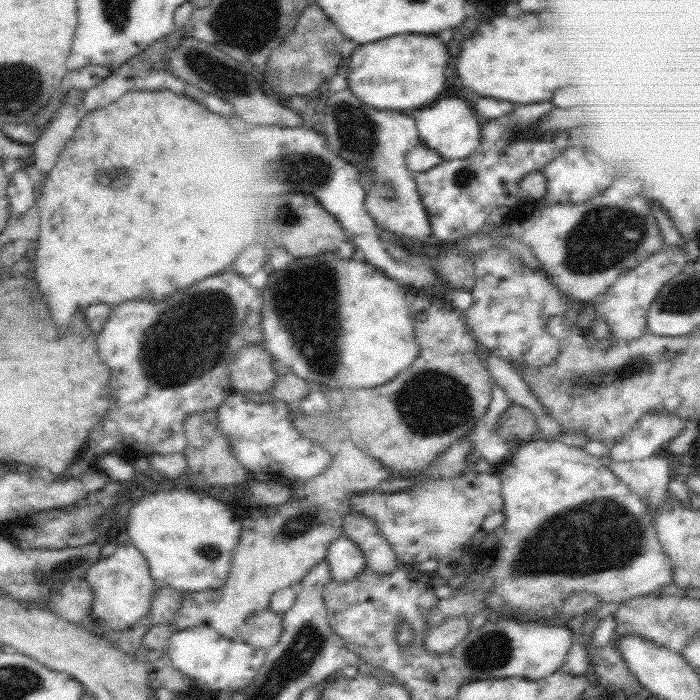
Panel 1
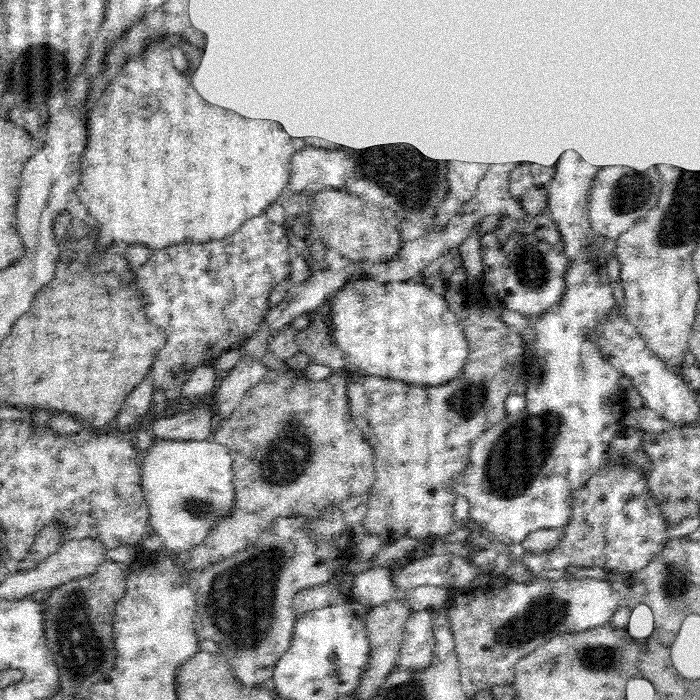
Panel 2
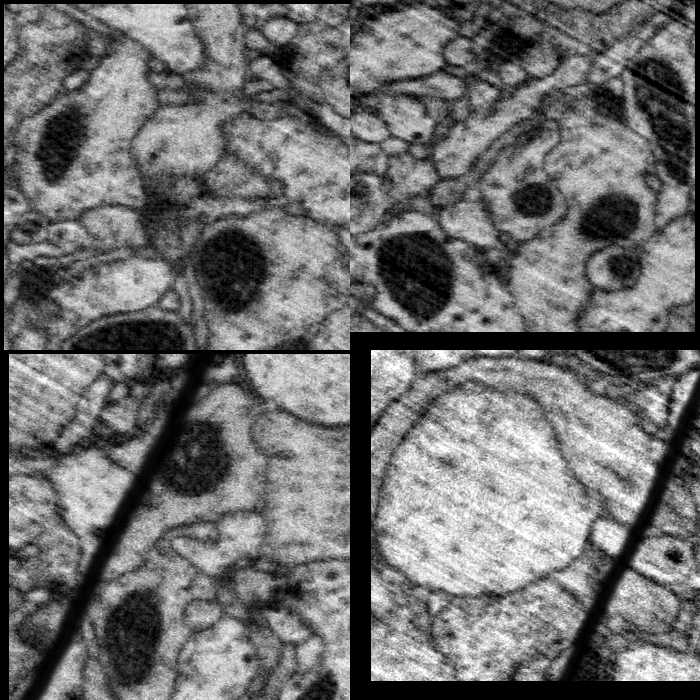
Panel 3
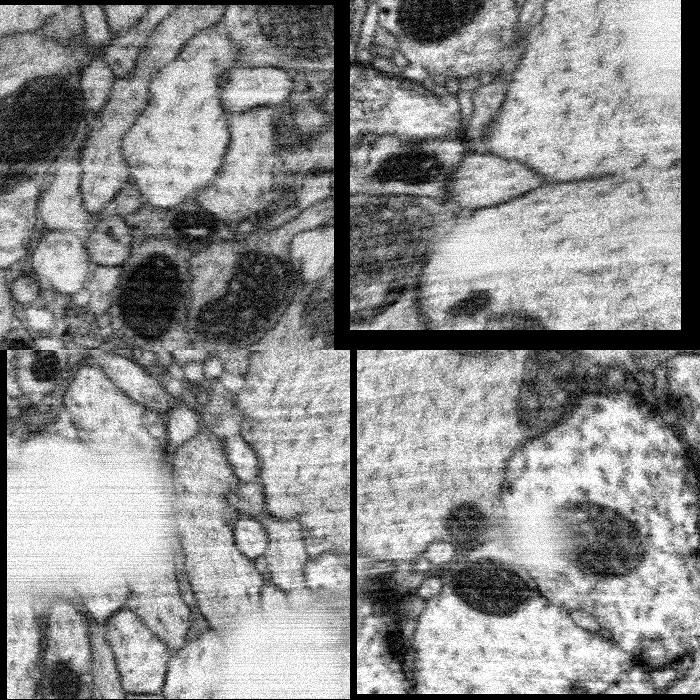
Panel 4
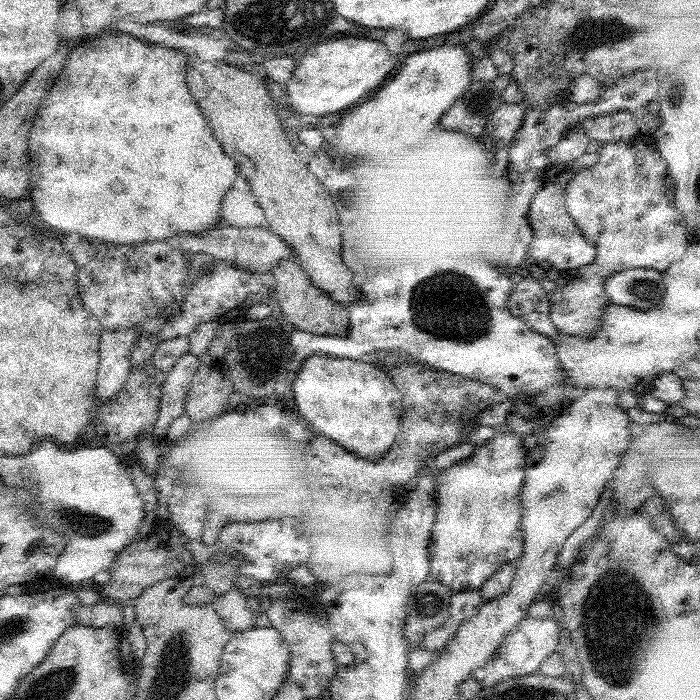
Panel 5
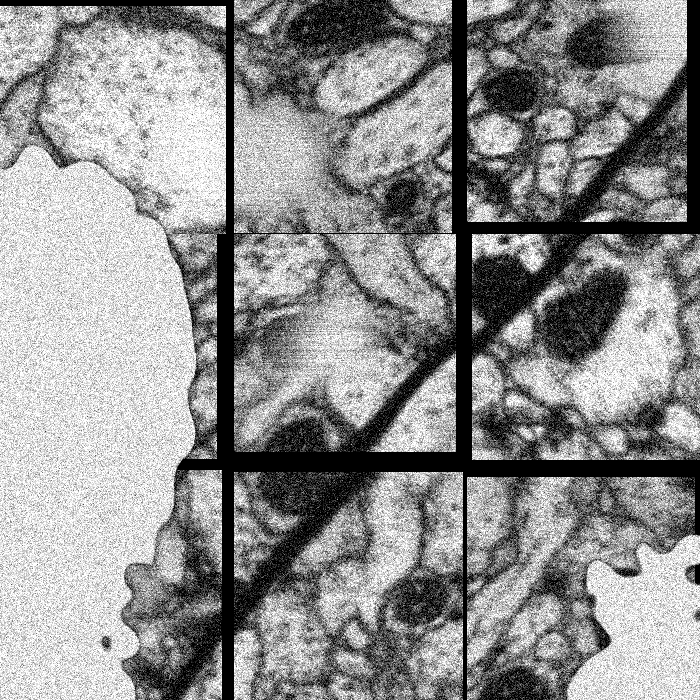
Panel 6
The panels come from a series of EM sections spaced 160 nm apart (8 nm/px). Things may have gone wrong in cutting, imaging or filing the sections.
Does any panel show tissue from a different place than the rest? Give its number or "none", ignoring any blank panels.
4

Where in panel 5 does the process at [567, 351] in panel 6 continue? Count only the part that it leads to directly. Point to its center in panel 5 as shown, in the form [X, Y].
[638, 343]

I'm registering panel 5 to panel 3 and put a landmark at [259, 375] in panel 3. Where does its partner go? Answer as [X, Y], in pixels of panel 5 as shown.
[297, 395]

